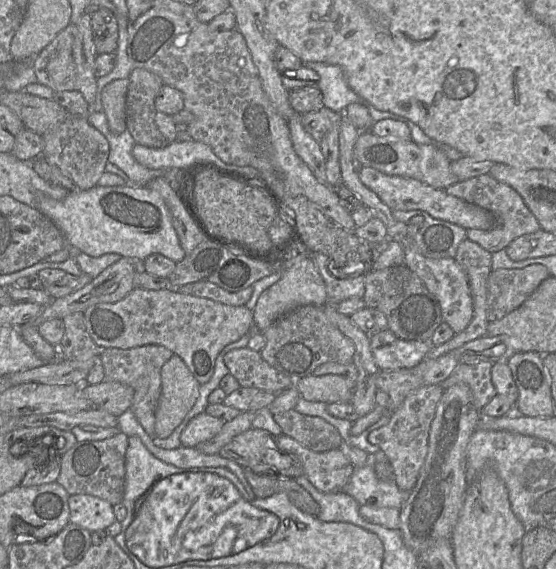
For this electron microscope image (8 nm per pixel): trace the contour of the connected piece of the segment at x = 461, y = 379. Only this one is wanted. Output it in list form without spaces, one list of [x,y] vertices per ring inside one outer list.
[[[487,360],[474,364],[459,363],[441,386],[446,390],[457,384],[466,384],[471,390],[473,405],[482,411],[497,394],[492,382],[492,366],[493,363]]]

